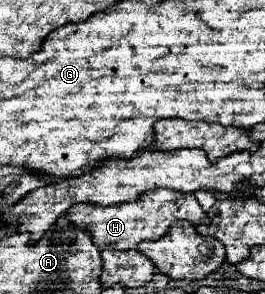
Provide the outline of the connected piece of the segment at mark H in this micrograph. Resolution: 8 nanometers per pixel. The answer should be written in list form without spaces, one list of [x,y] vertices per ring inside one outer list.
[[[155,188],[155,192],[147,192],[141,200],[129,204],[115,204],[115,206],[97,206],[97,204],[75,204],[65,214],[69,222],[87,230],[97,248],[115,248],[115,250],[135,250],[135,246],[143,240],[159,240],[173,222],[187,220],[193,224],[209,224],[207,214],[201,210],[197,198],[193,194],[175,192],[169,188]]]

